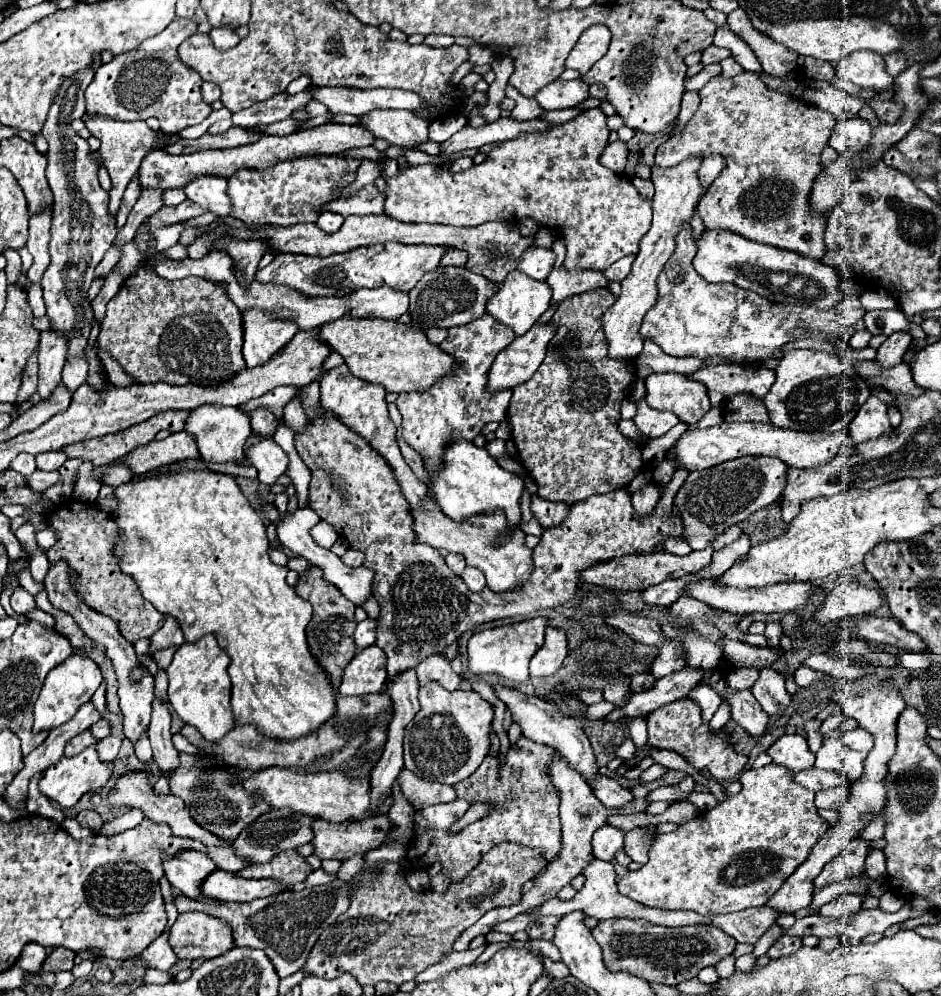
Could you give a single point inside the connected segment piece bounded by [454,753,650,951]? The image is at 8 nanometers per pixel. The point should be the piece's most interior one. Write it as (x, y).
(581, 813)

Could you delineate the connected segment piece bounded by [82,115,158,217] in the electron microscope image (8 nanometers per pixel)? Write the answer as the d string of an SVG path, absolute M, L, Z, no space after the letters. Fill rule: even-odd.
M84 115L82 121L86 123L86 129L92 133L92 137L100 139L100 157L102 157L102 165L106 167L110 179L112 179L112 189L110 189L110 205L108 205L108 213L112 213L114 217L118 215L118 207L124 195L124 189L128 185L128 181L134 177L136 169L140 167L142 157L146 155L146 151L152 147L154 139L158 137L156 131L148 129L148 125L144 121L134 121L134 123L124 123L124 121L116 121L116 119L108 119L108 117L88 117Z

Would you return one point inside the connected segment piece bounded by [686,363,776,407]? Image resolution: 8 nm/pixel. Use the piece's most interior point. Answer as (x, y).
(722, 382)

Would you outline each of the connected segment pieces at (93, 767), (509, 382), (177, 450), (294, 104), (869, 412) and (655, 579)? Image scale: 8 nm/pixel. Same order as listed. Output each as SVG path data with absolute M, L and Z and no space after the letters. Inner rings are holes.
M92 745L92 747L84 749L80 755L62 757L60 761L56 761L56 765L48 767L46 773L44 773L44 777L42 777L42 781L40 781L40 791L50 801L56 801L60 807L72 807L72 805L76 805L80 801L80 797L84 793L102 789L110 781L112 769L114 769L114 763L100 761L98 751L96 751L96 745Z
M534 325L528 333L516 337L504 351L498 353L496 361L492 363L488 389L502 391L512 389L524 381L528 381L538 365L544 361L546 347L554 337L554 325Z
M186 431L172 433L164 441L152 441L146 447L140 447L130 457L130 467L136 475L164 467L166 463L176 463L186 457L200 457L196 441Z
M308 89L288 95L288 93L276 93L270 99L256 103L248 109L242 109L232 115L232 121L236 127L254 127L254 125L268 125L274 121L282 121L292 115L292 111L304 107L312 99L312 93Z
M870 395L868 401L860 407L858 415L852 419L848 433L854 445L878 437L890 437L892 425L888 421L888 407L878 397Z
M710 546L702 551L692 551L686 557L676 557L668 551L656 551L650 555L626 555L626 557L616 557L606 563L598 563L598 565L582 571L582 581L592 583L592 585L600 585L606 589L632 589L632 591L636 591L636 589L646 589L646 587L658 585L668 579L684 577L688 573L700 573L700 569L706 569L710 563L712 563Z

